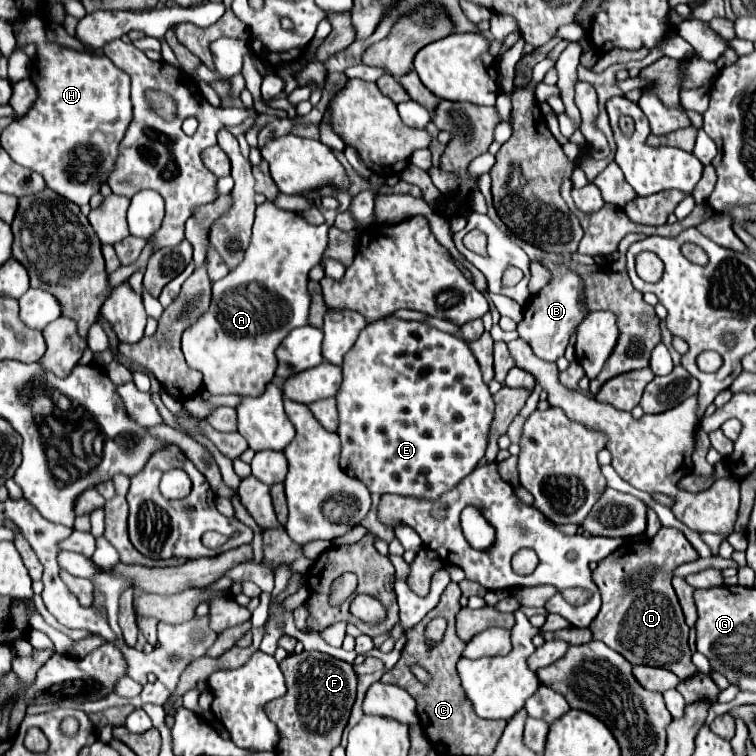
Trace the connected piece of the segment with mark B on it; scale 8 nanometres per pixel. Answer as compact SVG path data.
M542 262L542 264L552 272L552 280L536 296L532 296L532 300L524 306L524 320L518 324L518 334L532 346L538 358L558 360L564 356L570 332L574 332L586 316L584 314L586 310L580 304L582 280L578 274L570 272L558 262Z

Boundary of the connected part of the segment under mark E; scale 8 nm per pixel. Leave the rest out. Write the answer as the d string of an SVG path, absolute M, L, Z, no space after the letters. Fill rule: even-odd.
M380 318L370 322L344 356L344 382L336 394L342 440L340 466L372 494L438 498L466 478L486 452L494 402L468 344L424 322Z

